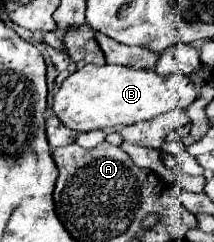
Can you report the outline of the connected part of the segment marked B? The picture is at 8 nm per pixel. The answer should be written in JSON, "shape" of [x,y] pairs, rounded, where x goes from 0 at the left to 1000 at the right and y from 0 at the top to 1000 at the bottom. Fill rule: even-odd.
{"shape":[[[402,269],[336,302],[252,393],[252,467],[262,483],[355,541],[439,541],[495,525],[561,525],[561,517],[626,517],[645,500],[710,500],[738,475],[766,475],[804,450],[869,450],[925,401],[916,351],[888,310],[738,310],[720,285],[617,285],[589,269]]]}

